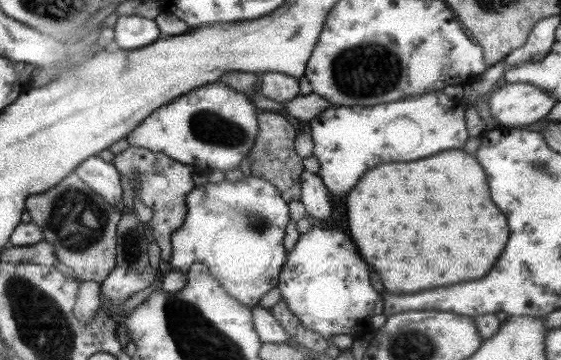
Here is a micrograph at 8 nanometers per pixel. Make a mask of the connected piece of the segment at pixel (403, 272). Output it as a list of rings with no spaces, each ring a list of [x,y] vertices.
[[[462,150],[442,152],[410,164],[380,164],[366,172],[362,184],[347,196],[350,236],[354,236],[354,242],[362,248],[362,256],[366,256],[370,266],[380,274],[384,288],[396,296],[482,278],[492,270],[496,252],[500,256],[508,242],[508,222],[490,200],[486,174],[482,166],[470,158],[470,154],[462,154]]]

